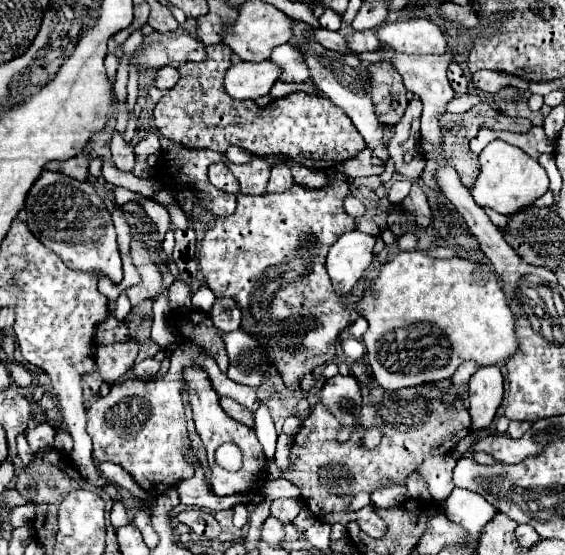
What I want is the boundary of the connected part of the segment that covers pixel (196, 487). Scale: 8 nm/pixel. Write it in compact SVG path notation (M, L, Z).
M196 451L186 453L189 460L193 460L195 464L195 476L189 480L183 480L183 484L177 484L177 492L179 492L179 500L185 506L203 506L203 508L211 508L211 510L227 510L233 508L239 502L245 502L243 496L227 496L227 498L219 498L215 496L203 476L203 470L199 468Z

